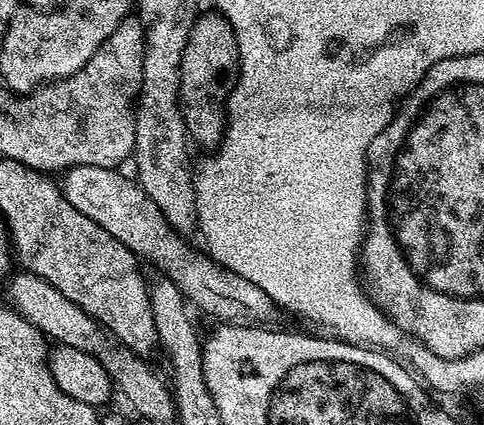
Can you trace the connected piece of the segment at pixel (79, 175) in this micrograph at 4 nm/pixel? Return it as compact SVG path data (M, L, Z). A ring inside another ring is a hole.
M74 166L61 175L62 194L76 208L76 212L84 212L88 220L100 224L104 232L116 236L120 244L124 244L138 255L143 263L151 262L165 277L180 288L187 303L195 311L203 310L214 318L222 318L223 323L234 324L274 324L280 315L278 303L272 300L264 288L256 288L252 280L244 280L244 276L236 276L228 268L214 261L209 253L201 249L193 250L187 239L168 224L164 212L152 204L152 200L138 185L133 177L125 178L121 169L96 168L95 166Z

